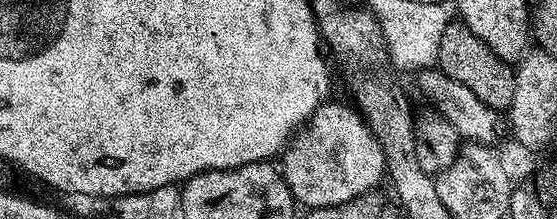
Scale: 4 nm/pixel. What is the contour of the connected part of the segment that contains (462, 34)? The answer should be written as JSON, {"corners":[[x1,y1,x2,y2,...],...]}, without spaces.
{"corners":[[455,19,448,27,444,27,436,65,452,79,468,87,488,108,495,111,509,110,516,90,515,66,494,55,488,43,484,43,484,39,476,39,476,35,472,35,472,31,461,20]]}

